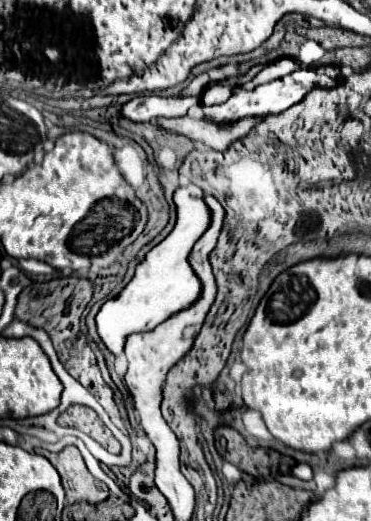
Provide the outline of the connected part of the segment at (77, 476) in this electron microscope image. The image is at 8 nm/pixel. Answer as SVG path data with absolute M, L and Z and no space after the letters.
M66 446L62 452L52 454L44 452L44 456L52 462L62 478L62 486L66 490L66 500L70 504L86 500L90 504L98 504L108 498L108 488L98 480L92 480L88 468L84 468L84 460L80 460L80 452L74 446Z

